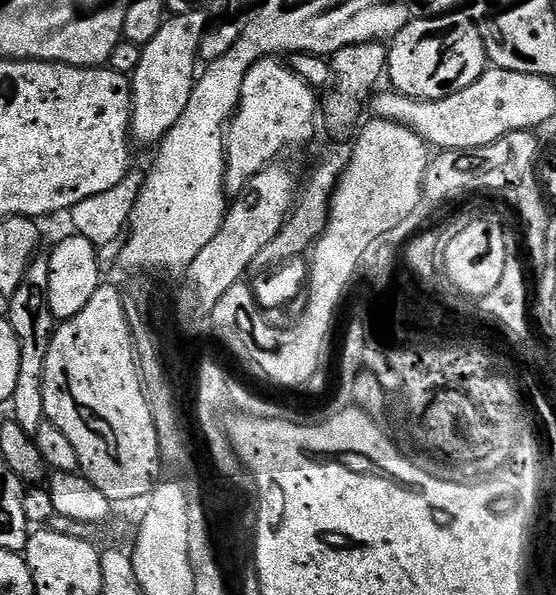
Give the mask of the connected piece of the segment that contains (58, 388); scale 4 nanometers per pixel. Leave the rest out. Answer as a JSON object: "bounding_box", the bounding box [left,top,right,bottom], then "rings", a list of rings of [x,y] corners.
{"bounding_box":[42,284,162,504],"rings":[[[102,284],[98,288],[98,292],[94,292],[94,296],[90,296],[90,304],[86,304],[86,308],[82,308],[82,312],[78,312],[78,316],[63,319],[52,334],[50,352],[46,352],[46,372],[42,380],[45,419],[53,422],[70,439],[70,444],[74,444],[74,452],[78,452],[79,473],[83,474],[86,480],[90,480],[90,484],[94,484],[94,488],[98,488],[98,492],[102,492],[102,496],[109,498],[113,504],[132,502],[135,498],[147,499],[155,490],[157,482],[161,481],[162,478],[158,432],[155,430],[154,417],[151,416],[150,407],[144,395],[144,386],[137,366],[132,328],[128,322],[125,303],[126,298],[120,295],[118,287]]]}

